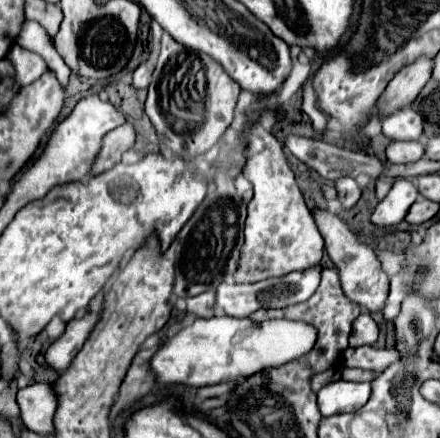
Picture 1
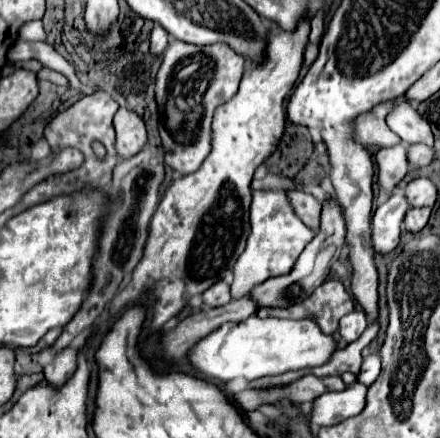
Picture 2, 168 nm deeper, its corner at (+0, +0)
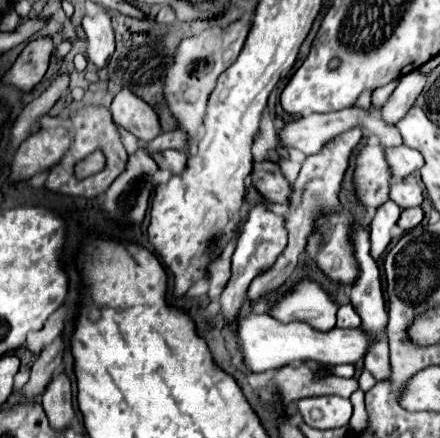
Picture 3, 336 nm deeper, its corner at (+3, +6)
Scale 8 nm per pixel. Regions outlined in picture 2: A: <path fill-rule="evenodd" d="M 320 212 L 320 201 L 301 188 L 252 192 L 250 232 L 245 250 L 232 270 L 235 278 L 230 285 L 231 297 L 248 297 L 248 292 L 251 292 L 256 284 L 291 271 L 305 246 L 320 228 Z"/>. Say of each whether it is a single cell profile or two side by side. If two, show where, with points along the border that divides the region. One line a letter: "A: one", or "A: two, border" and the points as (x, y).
A: two, border (286, 191), (285, 193), (292, 210), (315, 232)

